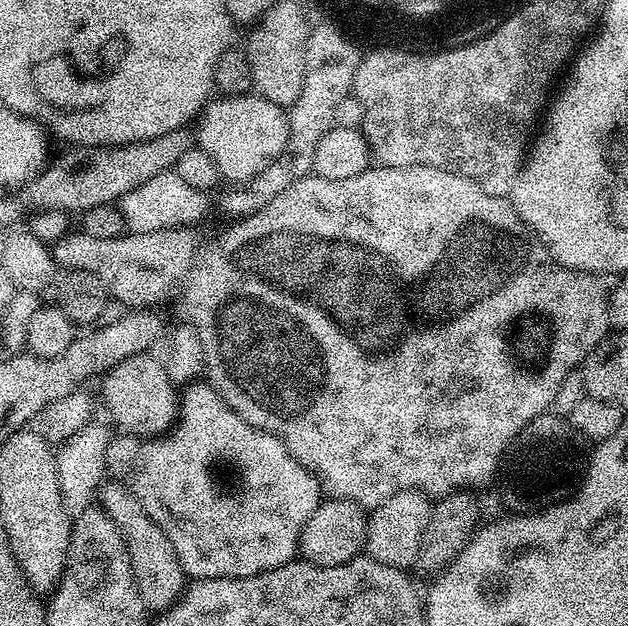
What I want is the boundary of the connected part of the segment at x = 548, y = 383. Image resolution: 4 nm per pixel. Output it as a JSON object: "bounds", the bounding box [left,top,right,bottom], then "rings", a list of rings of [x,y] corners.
{"bounds":[52,164,611,510],"rings":[[[427,164],[420,166],[408,166],[407,168],[387,168],[385,166],[371,166],[365,172],[356,174],[352,178],[320,178],[313,174],[302,176],[296,182],[292,182],[290,186],[285,188],[280,194],[276,194],[276,198],[272,198],[272,202],[268,202],[259,210],[253,212],[251,216],[244,216],[235,219],[234,224],[230,224],[222,233],[219,234],[218,240],[214,240],[206,248],[206,264],[202,264],[198,269],[190,268],[190,264],[194,264],[198,260],[198,256],[194,253],[194,231],[190,226],[173,226],[174,228],[162,228],[159,232],[134,232],[123,234],[116,238],[92,238],[92,234],[81,230],[71,231],[64,238],[60,238],[52,245],[54,254],[54,263],[62,270],[77,270],[79,272],[91,272],[96,274],[96,278],[100,278],[100,282],[104,282],[107,293],[113,299],[116,299],[127,309],[138,310],[143,306],[158,306],[161,300],[166,300],[174,292],[177,284],[182,284],[186,280],[186,285],[178,292],[178,308],[183,312],[185,319],[200,334],[200,342],[204,346],[204,354],[206,355],[205,375],[208,377],[212,387],[222,395],[224,403],[237,412],[240,418],[244,418],[244,422],[248,422],[253,428],[260,429],[261,432],[271,432],[274,436],[281,440],[283,446],[286,447],[292,455],[297,458],[300,463],[306,467],[309,472],[314,473],[318,478],[321,491],[327,497],[336,500],[350,500],[354,504],[358,504],[364,510],[369,510],[380,506],[384,502],[388,502],[388,498],[392,498],[392,494],[396,494],[400,490],[408,490],[409,488],[417,488],[418,491],[426,493],[431,498],[441,498],[448,496],[452,492],[460,492],[463,490],[479,490],[486,483],[495,479],[498,470],[498,461],[502,459],[506,453],[507,446],[516,438],[516,434],[520,434],[520,430],[524,430],[524,426],[528,426],[528,422],[532,422],[532,418],[542,415],[549,409],[550,404],[556,398],[556,390],[560,390],[560,382],[564,382],[564,378],[568,378],[568,374],[575,371],[585,361],[586,357],[594,351],[597,344],[601,344],[611,331],[610,326],[610,301],[608,299],[607,289],[602,289],[602,284],[597,275],[589,272],[581,272],[575,268],[564,266],[556,259],[553,254],[546,249],[545,244],[530,231],[529,226],[520,218],[520,214],[515,210],[513,203],[507,197],[493,196],[488,194],[476,182],[472,182],[468,178],[464,178],[455,172],[448,170],[440,170],[433,168]]]}

